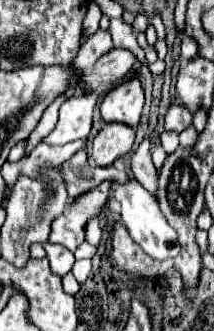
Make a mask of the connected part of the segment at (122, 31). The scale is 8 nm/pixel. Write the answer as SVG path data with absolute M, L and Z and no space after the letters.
M111 18L109 31L112 36L113 46L128 49L142 64L147 64L143 49L137 42L136 34L131 25L126 24L121 18Z

